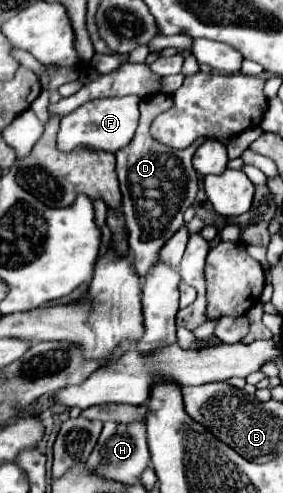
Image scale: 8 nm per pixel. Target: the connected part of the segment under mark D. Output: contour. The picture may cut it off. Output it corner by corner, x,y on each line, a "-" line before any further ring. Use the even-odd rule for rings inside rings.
158,93
142,99
140,103
140,125
136,129
134,139
116,153
116,171
120,179
122,193
122,211
128,225
128,245
130,253
134,253
134,261
138,261
138,273
142,273
142,281
146,271
154,267
158,253
166,239
170,239
182,225
182,213
194,203
198,193
198,177
192,167
194,151
207,139
197,139
188,149
172,149
150,137
150,123
156,115
172,107
172,97

